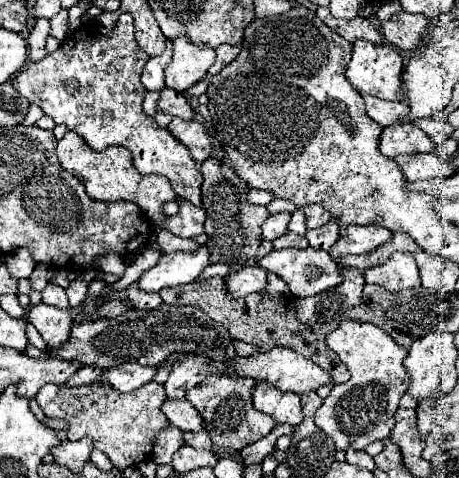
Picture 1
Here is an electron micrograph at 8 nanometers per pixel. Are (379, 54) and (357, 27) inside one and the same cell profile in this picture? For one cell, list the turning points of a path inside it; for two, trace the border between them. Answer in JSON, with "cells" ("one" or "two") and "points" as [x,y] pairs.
{"cells":"two","points":[[352,44],[359,39],[366,39],[367,41],[373,43],[373,45],[380,45],[385,43]]}

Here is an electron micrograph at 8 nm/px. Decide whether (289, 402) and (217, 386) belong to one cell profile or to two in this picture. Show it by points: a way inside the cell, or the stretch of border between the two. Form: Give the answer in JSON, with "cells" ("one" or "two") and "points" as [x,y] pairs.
{"cells":"two","points":[[256,382],[251,393],[253,405],[257,411],[275,418],[276,424]]}

